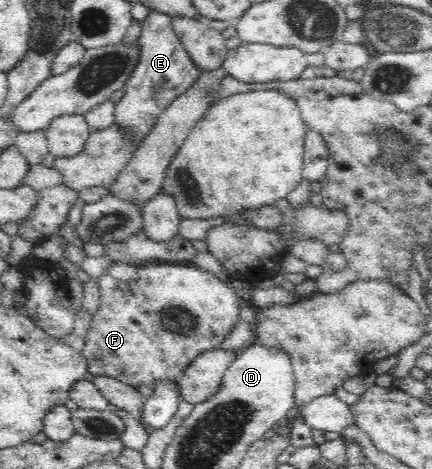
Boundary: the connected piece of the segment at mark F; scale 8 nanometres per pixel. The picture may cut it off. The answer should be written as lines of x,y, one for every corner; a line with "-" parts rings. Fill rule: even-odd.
150,264
137,267
135,277
129,281
119,281
105,273
98,277
98,288
101,294
99,309
93,314
82,351
88,363
88,372
95,377
119,379
136,388
153,386
157,381
177,382
201,353
220,347
223,339
241,320
239,311
243,301
237,296
235,288
197,267

